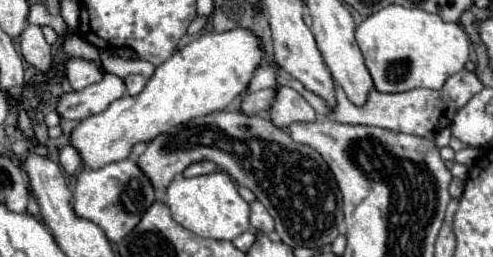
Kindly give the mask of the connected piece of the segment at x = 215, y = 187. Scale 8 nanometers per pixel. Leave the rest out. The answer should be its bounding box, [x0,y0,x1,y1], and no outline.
[167,172,249,240]

